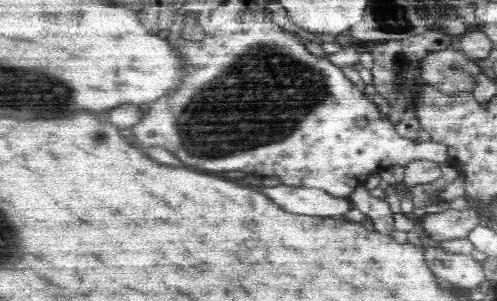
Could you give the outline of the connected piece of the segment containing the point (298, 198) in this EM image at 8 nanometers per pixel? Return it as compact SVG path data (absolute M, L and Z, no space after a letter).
M284 184L262 188L272 200L286 210L318 217L339 217L349 212L353 205L346 197L337 197L321 189L288 187Z

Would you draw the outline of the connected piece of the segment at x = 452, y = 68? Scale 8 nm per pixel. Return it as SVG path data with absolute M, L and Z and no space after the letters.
M453 48L429 52L419 61L419 78L442 92L471 91L473 76L481 68Z

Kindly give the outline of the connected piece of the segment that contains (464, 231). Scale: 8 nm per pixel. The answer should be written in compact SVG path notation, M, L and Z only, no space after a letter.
M470 209L419 214L424 232L439 243L443 240L468 237L472 227L480 222L479 216Z

